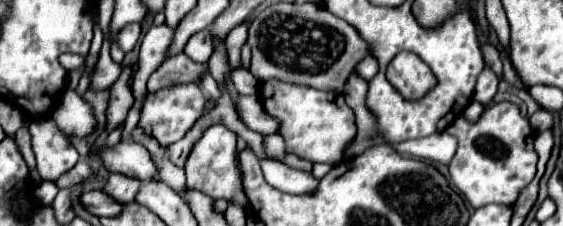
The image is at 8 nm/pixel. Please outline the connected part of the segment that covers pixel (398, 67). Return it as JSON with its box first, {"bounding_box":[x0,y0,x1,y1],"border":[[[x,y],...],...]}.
{"bounding_box":[386,51,436,99],"border":[[[402,51],[398,53],[386,71],[388,81],[402,93],[406,99],[420,99],[424,93],[434,87],[436,79],[426,63],[422,63],[420,57],[414,53]]]}

